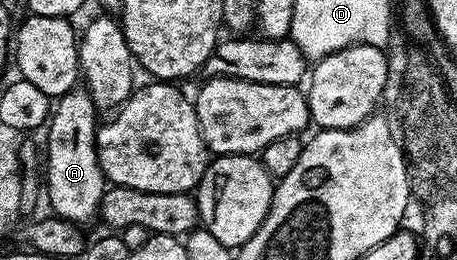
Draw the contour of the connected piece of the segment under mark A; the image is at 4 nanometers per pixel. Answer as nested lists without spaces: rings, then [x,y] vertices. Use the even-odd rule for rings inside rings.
[[[72,92],[63,95],[54,103],[47,130],[45,148],[45,198],[51,201],[56,215],[66,222],[84,224],[91,222],[100,213],[103,205],[105,179],[99,163],[99,149],[95,132],[101,125],[100,115],[91,95],[87,92]]]

